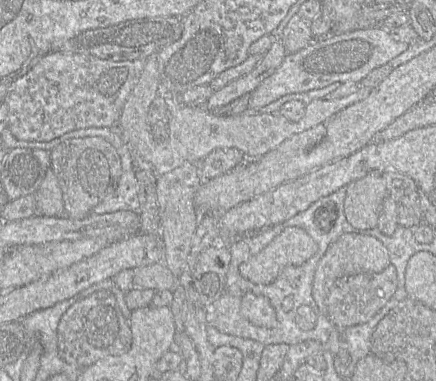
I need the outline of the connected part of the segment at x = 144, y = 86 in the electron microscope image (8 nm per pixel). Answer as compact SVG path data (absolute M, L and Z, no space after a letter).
M151 55L145 61L140 78L121 112L117 130L133 157L134 172L136 164L148 163L157 175L169 172L184 162L200 163L216 148L237 148L247 159L256 159L278 147L291 136L308 130L337 112L366 99L372 89L361 85L359 89L343 98L315 99L306 105L304 116L297 122L286 120L279 114L257 113L245 111L238 115L217 115L205 106L190 107L179 101L179 95L165 95L170 113L167 124L169 136L166 142L157 143L151 133L151 126L147 122L148 109L159 94L159 72L157 55Z

